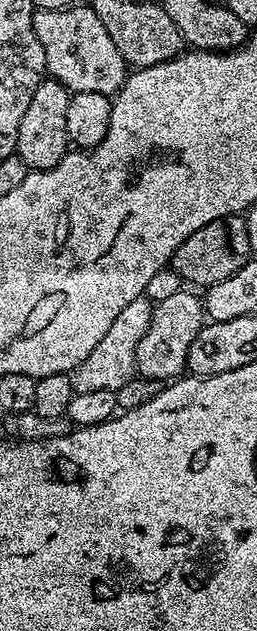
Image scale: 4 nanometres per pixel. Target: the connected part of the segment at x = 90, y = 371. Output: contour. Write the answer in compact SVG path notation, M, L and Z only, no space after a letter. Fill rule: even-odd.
M140 296L132 299L132 303L128 303L128 307L124 307L124 311L120 311L120 315L116 315L116 319L112 323L112 327L108 327L104 339L100 339L100 343L96 343L96 347L92 347L92 355L88 355L88 359L81 361L70 374L70 382L75 393L84 391L117 393L120 387L124 387L124 383L128 383L136 376L134 368L136 347L140 347L140 339L144 339L144 331L148 331L148 327L152 323L153 310L154 305L147 301L145 296Z

